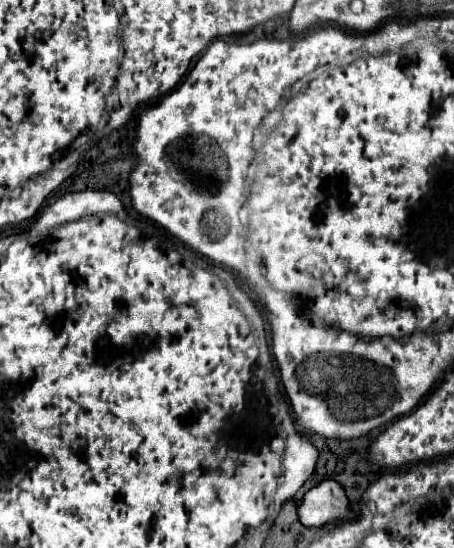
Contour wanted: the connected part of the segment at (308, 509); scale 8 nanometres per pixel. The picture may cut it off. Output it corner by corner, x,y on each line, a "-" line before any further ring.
323,480
311,488
299,504
299,520
307,528
323,528
337,522
353,520
345,490
335,480

